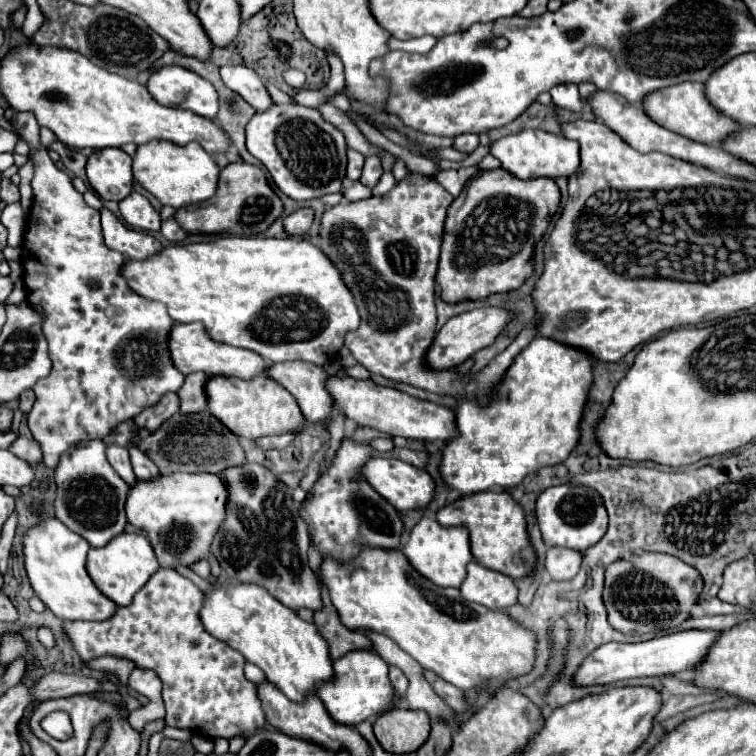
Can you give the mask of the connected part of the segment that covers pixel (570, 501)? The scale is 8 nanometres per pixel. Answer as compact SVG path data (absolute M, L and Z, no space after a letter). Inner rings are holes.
M561 484L543 490L537 498L535 518L547 546L571 548L577 552L585 552L587 548L597 544L607 530L607 512L599 492L575 484Z

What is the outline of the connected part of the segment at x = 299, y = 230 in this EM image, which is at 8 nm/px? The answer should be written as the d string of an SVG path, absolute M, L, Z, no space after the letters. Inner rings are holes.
M299 208L299 210L295 210L291 216L287 216L287 218L283 220L283 224L285 224L285 230L287 230L289 234L301 236L301 234L305 234L305 232L311 228L313 218L315 218L313 208Z

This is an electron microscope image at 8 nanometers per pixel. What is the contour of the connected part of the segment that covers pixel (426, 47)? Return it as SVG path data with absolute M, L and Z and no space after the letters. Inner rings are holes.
M423 36L423 38L413 38L413 40L389 40L391 50L405 50L405 52L429 52L435 46L437 38L433 36Z

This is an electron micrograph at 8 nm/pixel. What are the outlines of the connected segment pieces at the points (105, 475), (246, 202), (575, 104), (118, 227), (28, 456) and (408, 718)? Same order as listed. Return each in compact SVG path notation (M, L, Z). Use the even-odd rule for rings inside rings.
M103 440L79 442L61 454L61 460L55 468L55 516L95 548L105 546L113 536L121 534L127 524L125 502L129 486L115 474L115 470L111 470L105 458L105 448L107 446Z
M235 162L221 170L217 192L211 200L183 206L175 212L175 222L187 232L199 234L233 234L233 236L257 236L265 232L283 214L279 196L269 186L265 172L257 166Z
M563 84L563 86L553 86L551 88L551 98L553 104L565 110L573 110L573 112L581 112L583 102L579 98L577 86L575 84Z
M103 208L101 212L101 226L103 226L105 244L117 252L123 252L127 258L145 260L145 258L159 254L161 250L161 242L157 244L157 238L149 236L147 232L139 232L139 230L125 226L107 208Z
M19 436L17 442L13 442L9 450L11 450L17 458L23 458L23 460L29 462L29 464L39 464L41 458L43 458L41 446L39 446L39 442L37 442L35 438L23 438L23 436Z
M393 708L381 714L375 724L375 736L379 744L393 754L415 752L425 744L431 730L431 720L423 710Z

